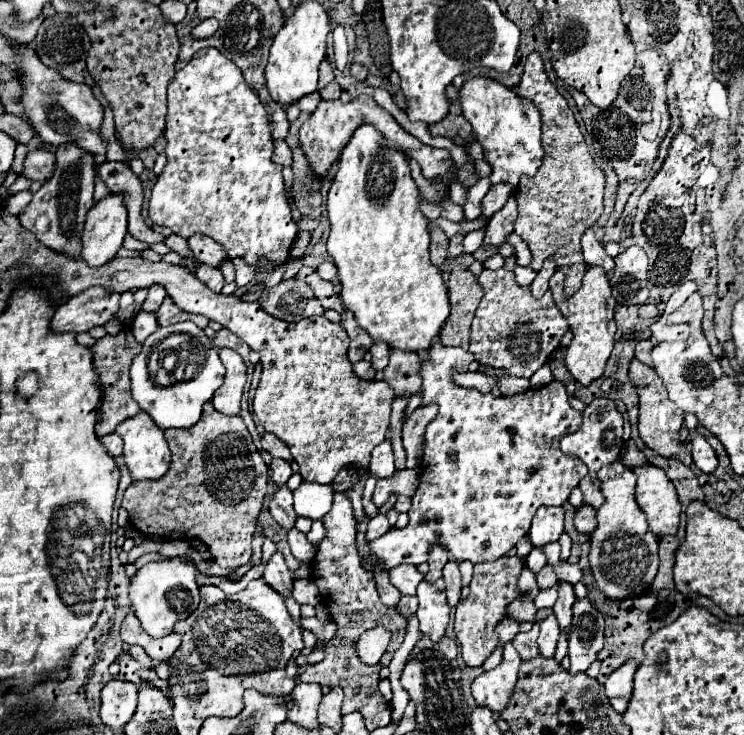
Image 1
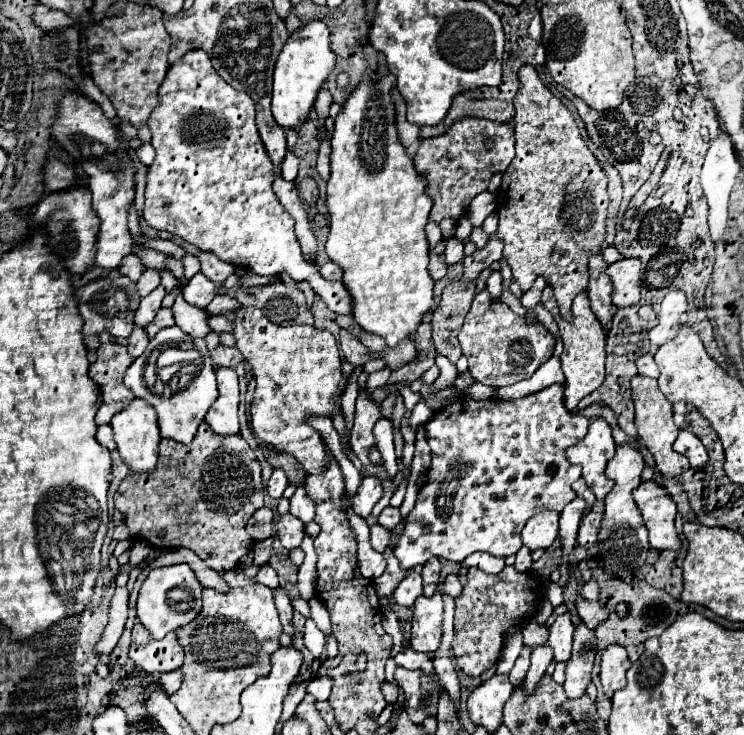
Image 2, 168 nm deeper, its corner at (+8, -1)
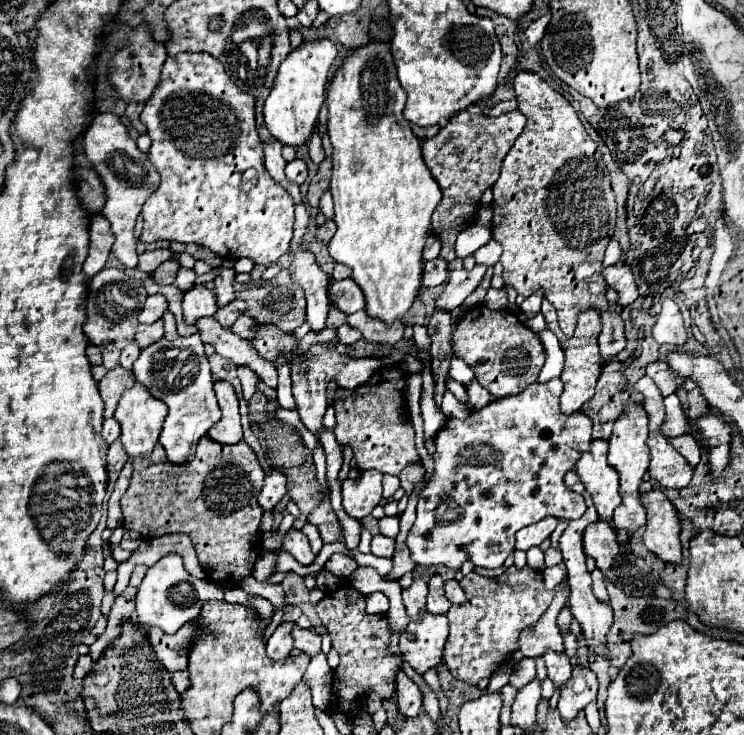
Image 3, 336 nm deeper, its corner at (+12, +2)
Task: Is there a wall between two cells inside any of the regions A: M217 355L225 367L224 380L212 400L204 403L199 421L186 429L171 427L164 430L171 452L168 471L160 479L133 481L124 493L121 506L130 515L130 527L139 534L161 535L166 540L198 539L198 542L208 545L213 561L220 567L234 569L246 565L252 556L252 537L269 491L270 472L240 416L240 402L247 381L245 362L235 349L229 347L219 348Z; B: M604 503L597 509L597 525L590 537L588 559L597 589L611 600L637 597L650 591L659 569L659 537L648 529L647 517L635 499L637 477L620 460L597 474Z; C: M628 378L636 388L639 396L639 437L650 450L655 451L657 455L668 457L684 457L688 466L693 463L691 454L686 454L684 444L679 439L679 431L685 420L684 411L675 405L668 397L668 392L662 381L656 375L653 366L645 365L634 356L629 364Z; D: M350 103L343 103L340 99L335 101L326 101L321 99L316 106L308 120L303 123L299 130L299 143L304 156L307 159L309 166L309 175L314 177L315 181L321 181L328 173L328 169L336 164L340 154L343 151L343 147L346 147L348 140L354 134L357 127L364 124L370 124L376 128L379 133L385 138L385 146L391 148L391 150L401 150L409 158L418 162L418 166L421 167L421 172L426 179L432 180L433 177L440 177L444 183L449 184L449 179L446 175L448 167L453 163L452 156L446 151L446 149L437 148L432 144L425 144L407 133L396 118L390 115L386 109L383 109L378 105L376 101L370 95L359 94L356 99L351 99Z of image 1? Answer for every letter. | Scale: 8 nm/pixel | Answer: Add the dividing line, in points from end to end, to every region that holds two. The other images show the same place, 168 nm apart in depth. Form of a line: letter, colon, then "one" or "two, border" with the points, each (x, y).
A: two, border (211, 401), (211, 404), (223, 414), (239, 414)
B: one
C: one
D: one

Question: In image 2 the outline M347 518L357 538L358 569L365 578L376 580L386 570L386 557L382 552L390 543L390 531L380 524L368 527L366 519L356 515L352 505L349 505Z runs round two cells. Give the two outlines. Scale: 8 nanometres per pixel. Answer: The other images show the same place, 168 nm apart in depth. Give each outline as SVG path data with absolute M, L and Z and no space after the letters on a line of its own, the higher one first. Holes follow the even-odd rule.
M349 505L347 518L357 538L357 561L358 569L365 575L365 578L376 580L386 570L386 557L376 552L370 543L370 527L366 519L356 515L353 506Z
M380 524L370 527L370 543L376 552L385 552L386 546L390 543L390 531L380 526Z

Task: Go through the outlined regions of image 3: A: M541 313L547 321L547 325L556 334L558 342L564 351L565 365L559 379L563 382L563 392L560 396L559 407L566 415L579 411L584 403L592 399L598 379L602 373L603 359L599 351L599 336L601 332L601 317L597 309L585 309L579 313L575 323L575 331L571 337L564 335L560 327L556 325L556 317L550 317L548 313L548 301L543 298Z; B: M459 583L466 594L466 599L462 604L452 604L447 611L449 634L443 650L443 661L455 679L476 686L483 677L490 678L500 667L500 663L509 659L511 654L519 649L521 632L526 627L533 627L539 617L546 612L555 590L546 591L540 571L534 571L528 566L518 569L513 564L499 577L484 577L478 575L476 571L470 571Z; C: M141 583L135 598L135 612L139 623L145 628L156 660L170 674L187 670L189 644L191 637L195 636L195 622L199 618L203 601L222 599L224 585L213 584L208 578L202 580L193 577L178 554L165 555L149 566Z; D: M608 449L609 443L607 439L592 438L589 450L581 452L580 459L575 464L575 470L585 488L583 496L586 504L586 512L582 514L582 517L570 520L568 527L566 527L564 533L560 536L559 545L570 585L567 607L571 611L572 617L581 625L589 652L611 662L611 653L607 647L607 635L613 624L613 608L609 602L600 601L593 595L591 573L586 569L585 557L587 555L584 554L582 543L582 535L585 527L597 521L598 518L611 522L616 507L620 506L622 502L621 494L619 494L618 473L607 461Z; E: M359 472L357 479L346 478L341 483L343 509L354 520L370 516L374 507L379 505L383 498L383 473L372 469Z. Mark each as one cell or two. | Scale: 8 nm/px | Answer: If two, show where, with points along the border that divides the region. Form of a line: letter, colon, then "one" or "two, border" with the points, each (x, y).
A: one
B: one
C: two, border (195, 620), (186, 622), (172, 633), (166, 633), (153, 625), (146, 625), (144, 627)
D: two, border (585, 491), (591, 497), (593, 507), (599, 517)
E: one

